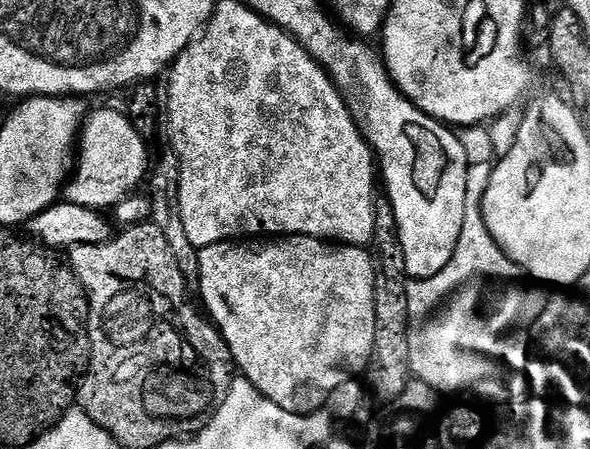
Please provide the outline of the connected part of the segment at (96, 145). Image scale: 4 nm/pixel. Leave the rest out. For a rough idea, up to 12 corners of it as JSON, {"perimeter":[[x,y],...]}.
{"perimeter":[[90,110],[63,195],[116,208],[147,175],[127,114]]}

